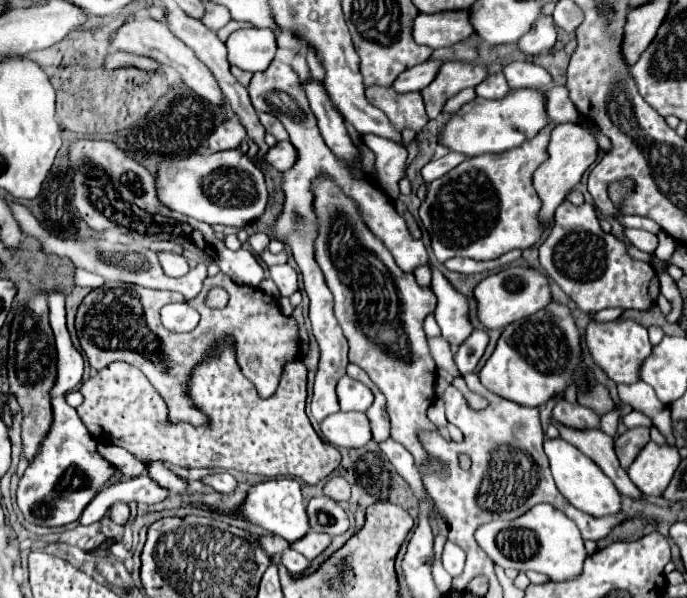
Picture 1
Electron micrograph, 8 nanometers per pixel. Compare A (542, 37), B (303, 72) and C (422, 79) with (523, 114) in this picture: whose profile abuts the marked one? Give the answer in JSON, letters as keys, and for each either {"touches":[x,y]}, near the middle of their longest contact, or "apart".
{"A":"apart","B":"apart","C":"apart"}

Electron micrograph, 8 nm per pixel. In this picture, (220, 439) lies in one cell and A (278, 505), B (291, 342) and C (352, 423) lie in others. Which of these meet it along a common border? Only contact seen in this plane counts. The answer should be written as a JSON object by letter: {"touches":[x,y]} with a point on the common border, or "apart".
{"A":{"touches":[287,477]},"B":{"touches":[189,383]},"C":{"touches":[330,443]}}

